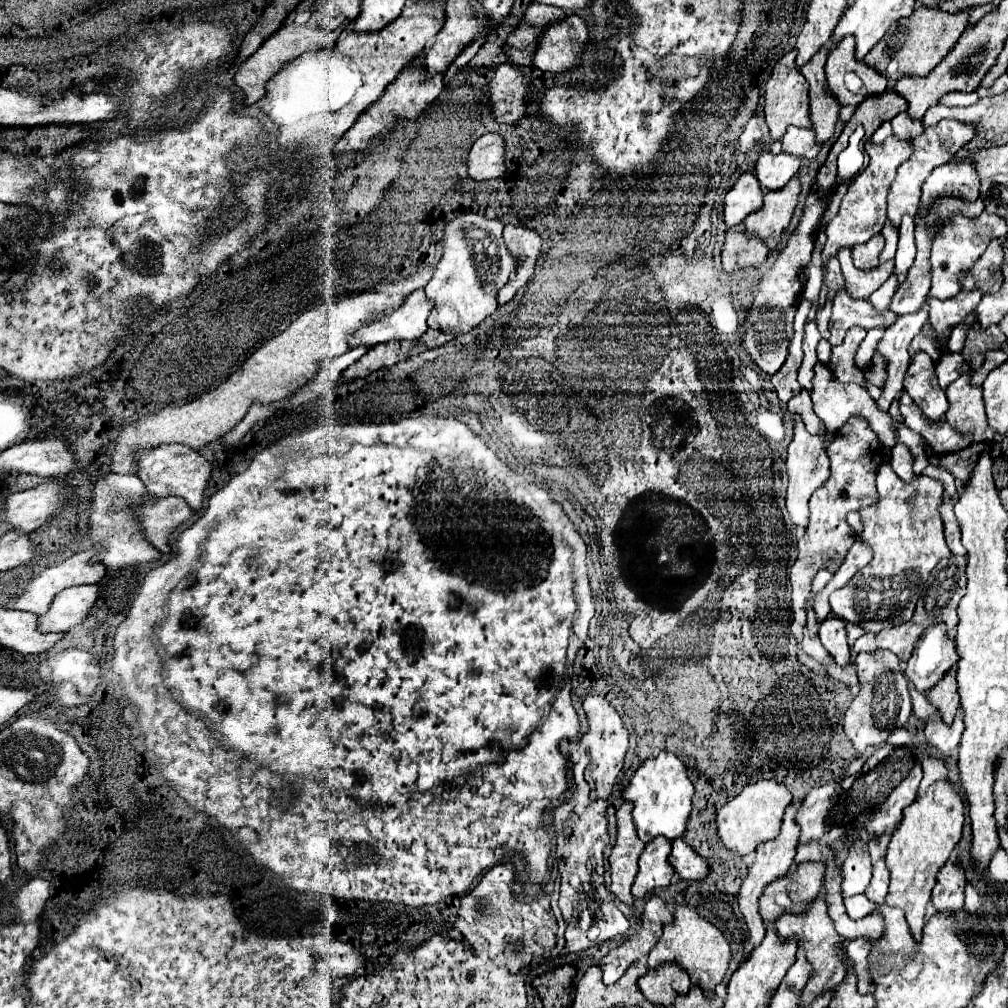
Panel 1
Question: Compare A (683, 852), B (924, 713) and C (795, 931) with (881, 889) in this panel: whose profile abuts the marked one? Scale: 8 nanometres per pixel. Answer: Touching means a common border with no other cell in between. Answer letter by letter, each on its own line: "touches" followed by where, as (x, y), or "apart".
A: apart
B: apart
C: apart

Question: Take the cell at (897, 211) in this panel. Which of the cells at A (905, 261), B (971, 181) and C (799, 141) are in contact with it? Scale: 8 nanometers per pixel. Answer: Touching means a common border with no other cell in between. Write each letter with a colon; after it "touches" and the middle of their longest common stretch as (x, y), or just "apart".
A: touches (903, 216)
B: touches (925, 180)
C: apart

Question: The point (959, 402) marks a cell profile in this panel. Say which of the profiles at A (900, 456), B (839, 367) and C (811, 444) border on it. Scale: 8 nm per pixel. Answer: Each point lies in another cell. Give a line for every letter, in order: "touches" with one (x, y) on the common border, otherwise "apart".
A: apart
B: apart
C: apart

